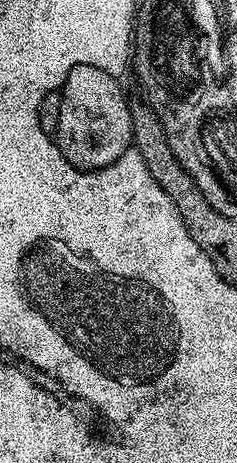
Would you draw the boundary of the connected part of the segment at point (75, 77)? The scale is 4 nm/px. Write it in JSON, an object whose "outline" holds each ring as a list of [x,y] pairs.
{"outline":[[[95,65],[72,68],[61,89],[60,114],[55,142],[74,167],[83,172],[98,172],[127,153],[133,139],[129,99],[125,98],[119,79]]]}

